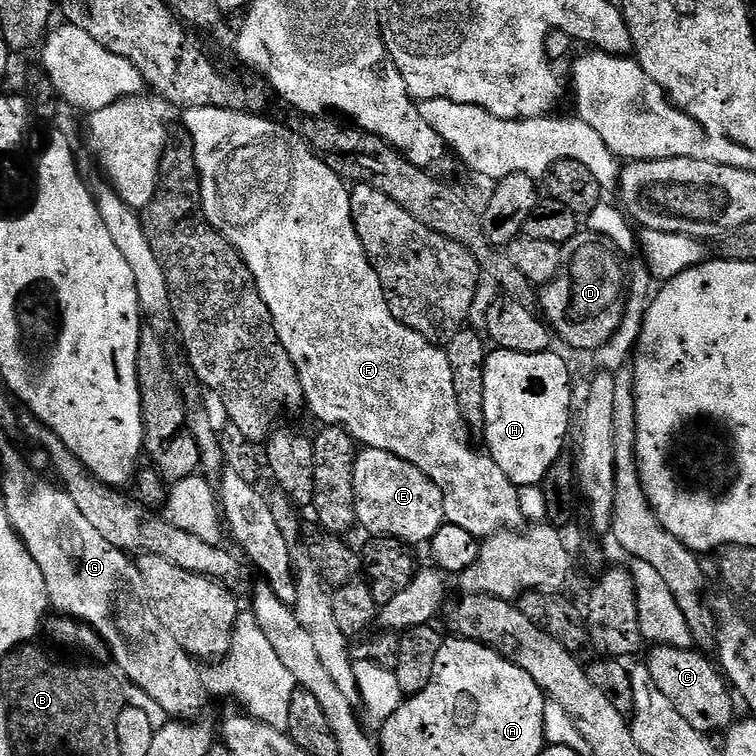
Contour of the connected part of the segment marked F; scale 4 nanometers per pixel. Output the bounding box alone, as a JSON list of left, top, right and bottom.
[183,108,525,538]

